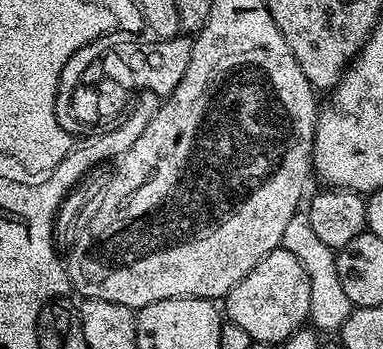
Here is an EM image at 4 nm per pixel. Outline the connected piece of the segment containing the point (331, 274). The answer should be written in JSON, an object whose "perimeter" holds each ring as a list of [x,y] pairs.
{"perimeter":[[[299,212],[292,216],[292,220],[288,220],[288,225],[284,228],[281,249],[292,252],[292,256],[300,260],[304,272],[308,272],[309,325],[318,332],[323,332],[322,330],[341,331],[344,320],[348,320],[348,316],[356,308],[352,300],[348,300],[348,295],[340,284],[340,276],[336,274],[336,252],[318,239],[310,223],[309,213]]]}

